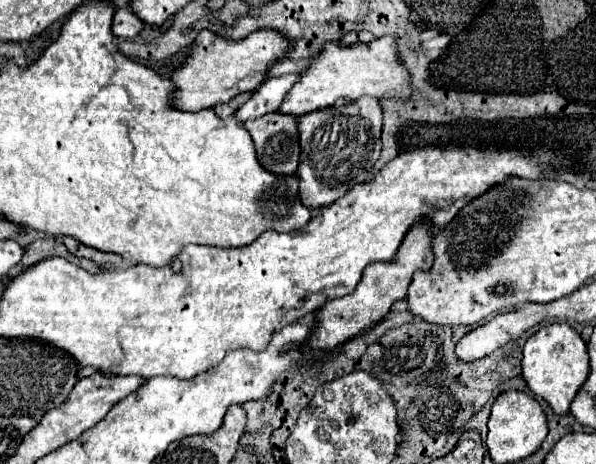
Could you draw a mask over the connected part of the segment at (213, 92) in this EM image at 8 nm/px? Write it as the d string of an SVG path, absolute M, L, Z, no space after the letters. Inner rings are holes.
M210 30L198 32L192 42L192 52L170 76L176 88L172 94L174 108L180 108L180 112L198 112L202 108L214 108L220 102L228 102L240 92L252 92L266 80L270 62L280 58L288 46L290 42L274 30L252 32L240 42L222 40Z

